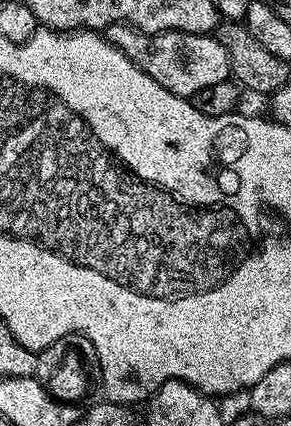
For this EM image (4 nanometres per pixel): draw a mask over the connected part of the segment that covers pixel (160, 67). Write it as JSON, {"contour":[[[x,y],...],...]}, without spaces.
{"contour":[[[111,24],[103,35],[111,41],[143,74],[155,78],[163,90],[176,96],[192,98],[199,90],[215,86],[231,76],[231,57],[213,34],[190,32],[141,32],[130,24]]]}

